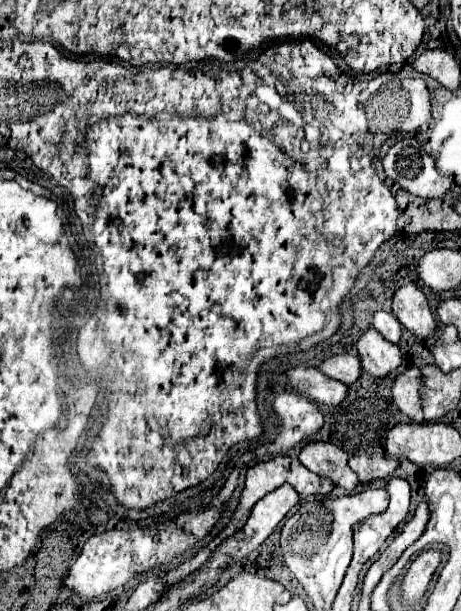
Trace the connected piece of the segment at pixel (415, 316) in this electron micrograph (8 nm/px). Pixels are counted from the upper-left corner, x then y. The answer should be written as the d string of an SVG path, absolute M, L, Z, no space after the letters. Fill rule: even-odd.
M404 284L394 290L392 312L402 322L402 326L414 332L418 338L426 338L436 330L428 300L416 284Z

